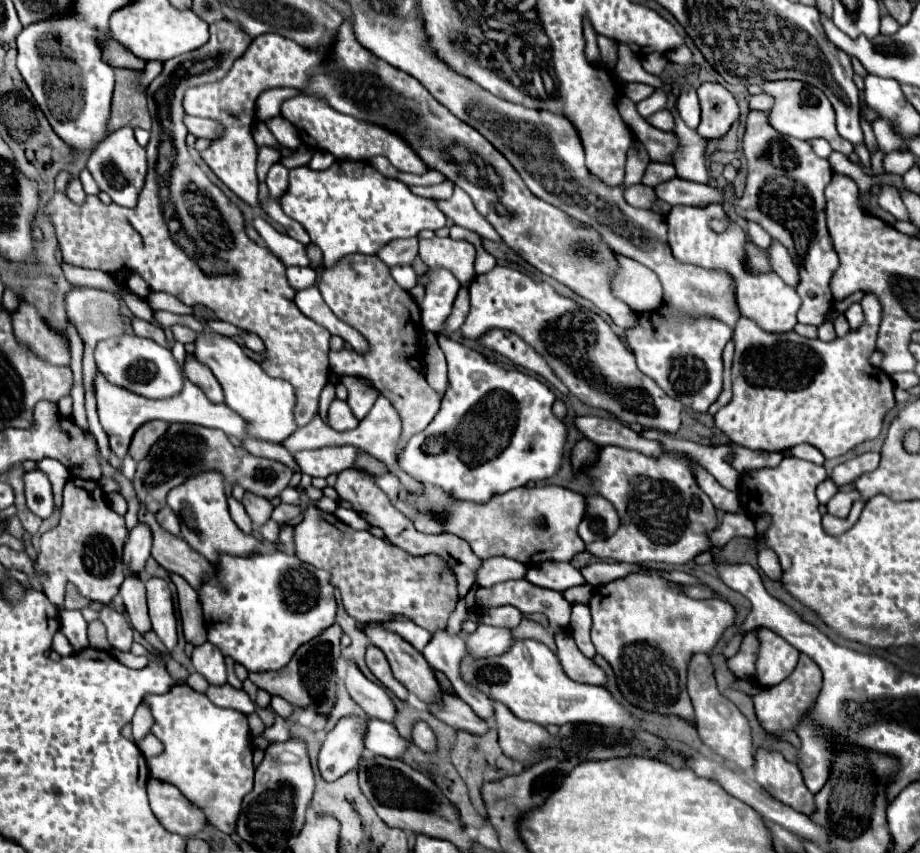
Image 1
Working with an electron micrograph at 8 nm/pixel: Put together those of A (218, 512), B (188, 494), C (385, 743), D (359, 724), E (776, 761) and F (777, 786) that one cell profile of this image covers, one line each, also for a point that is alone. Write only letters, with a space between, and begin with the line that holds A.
A B
C
D
E F

